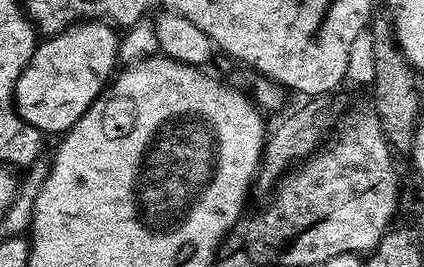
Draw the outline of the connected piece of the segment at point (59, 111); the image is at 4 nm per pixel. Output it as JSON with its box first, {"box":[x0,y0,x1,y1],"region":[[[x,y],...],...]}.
{"box":[16,21,121,133],"region":[[[77,21],[72,27],[60,31],[57,35],[49,35],[37,46],[30,57],[26,69],[18,77],[16,86],[16,109],[23,119],[40,131],[63,133],[69,131],[86,113],[88,106],[103,95],[120,59],[121,36],[111,23],[103,21]]]}

